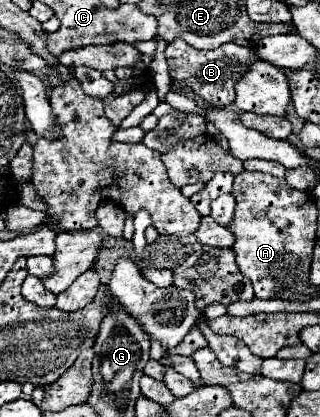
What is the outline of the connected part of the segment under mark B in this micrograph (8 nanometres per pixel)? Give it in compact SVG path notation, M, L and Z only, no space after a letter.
M173 41L165 49L165 57L169 63L171 77L175 77L175 81L179 81L181 85L189 85L195 93L199 93L199 97L203 97L207 103L211 103L215 107L227 107L235 101L237 81L243 77L243 73L249 69L249 65L259 61L259 55L255 53L255 49L247 49L247 47L241 47L235 43L225 43L225 45L217 47L215 51L213 49L197 51L191 45L187 45L185 41Z

